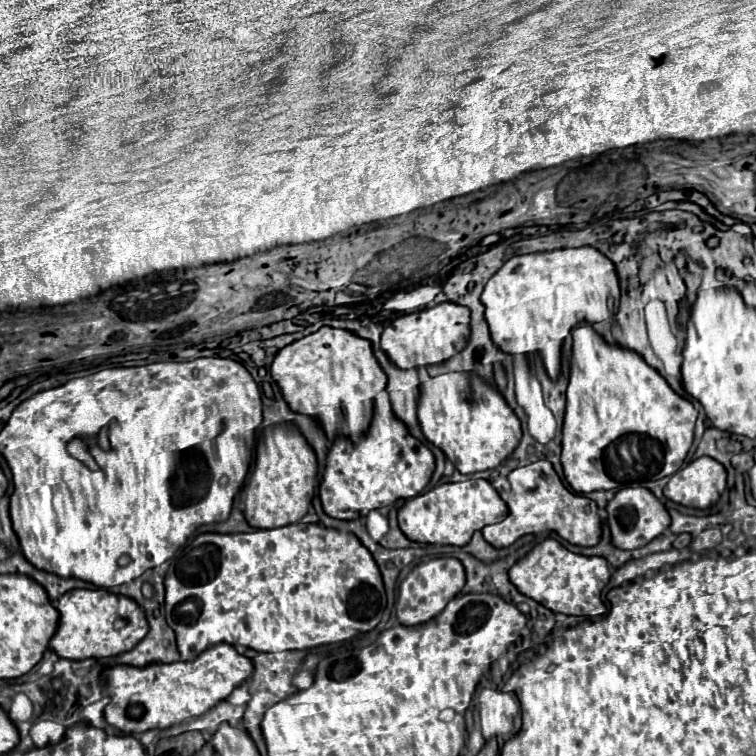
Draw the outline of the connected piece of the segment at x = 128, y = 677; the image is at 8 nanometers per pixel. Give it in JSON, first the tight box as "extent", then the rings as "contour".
{"extent":[104,644,252,734],"contour":[[[216,644],[190,662],[150,664],[146,668],[116,666],[104,672],[104,684],[112,698],[104,708],[104,718],[110,726],[126,734],[140,734],[154,728],[164,730],[186,718],[206,714],[218,702],[226,700],[232,690],[242,686],[252,672],[250,658],[238,654],[230,644]]]}

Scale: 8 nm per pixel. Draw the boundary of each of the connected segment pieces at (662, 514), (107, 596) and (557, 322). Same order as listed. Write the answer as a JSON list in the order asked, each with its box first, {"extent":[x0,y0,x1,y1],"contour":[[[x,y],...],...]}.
[{"extent":[606,488,670,550],"contour":[[[622,488],[606,506],[608,512],[608,526],[612,532],[612,544],[624,550],[634,550],[656,536],[660,536],[670,526],[670,516],[660,500],[646,488]]]},{"extent":[50,588,150,660],"contour":[[[102,588],[66,592],[56,600],[56,610],[60,620],[58,630],[50,640],[50,648],[66,660],[110,658],[122,652],[130,652],[150,630],[142,608],[132,598],[116,596]]]},{"extent":[482,246,620,378],"contour":[[[580,246],[580,248],[560,248],[550,252],[534,252],[524,256],[512,256],[504,262],[504,266],[486,282],[482,292],[482,304],[486,306],[484,318],[490,326],[490,336],[496,348],[506,354],[524,354],[538,352],[546,366],[550,378],[558,378],[560,374],[560,348],[564,338],[570,334],[574,326],[580,322],[606,322],[612,320],[618,310],[620,288],[614,264],[596,248]]]}]

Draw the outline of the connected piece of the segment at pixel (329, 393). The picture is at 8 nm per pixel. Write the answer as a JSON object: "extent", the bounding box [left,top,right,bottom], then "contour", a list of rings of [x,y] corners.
{"extent":[270,326,386,440],"contour":[[[322,326],[318,332],[284,346],[270,368],[292,412],[316,418],[328,440],[340,434],[350,438],[364,434],[374,412],[374,396],[386,388],[386,374],[372,354],[368,340],[348,332]]]}

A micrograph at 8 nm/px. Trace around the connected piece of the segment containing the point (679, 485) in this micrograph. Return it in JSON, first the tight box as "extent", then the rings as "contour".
{"extent":[664,458,726,510],"contour":[[[696,458],[680,468],[666,484],[664,496],[676,504],[706,510],[726,490],[726,470],[714,458]]]}

